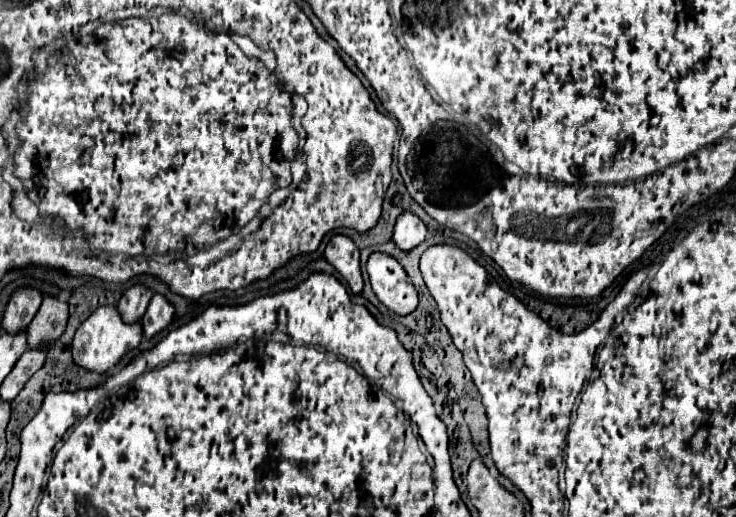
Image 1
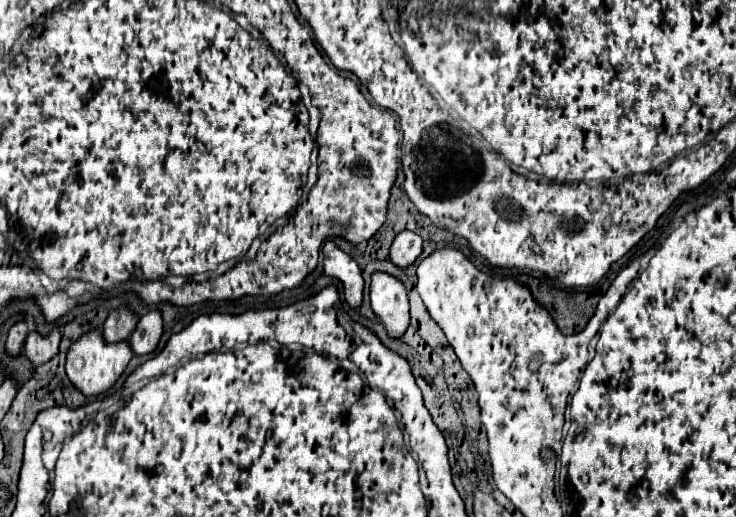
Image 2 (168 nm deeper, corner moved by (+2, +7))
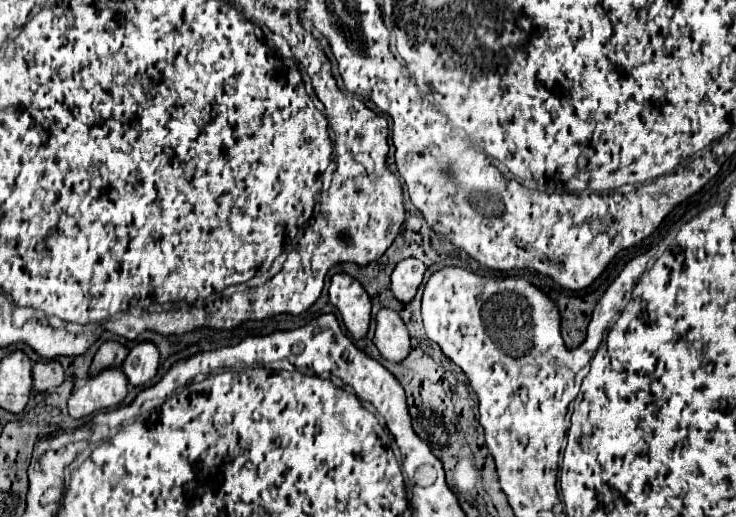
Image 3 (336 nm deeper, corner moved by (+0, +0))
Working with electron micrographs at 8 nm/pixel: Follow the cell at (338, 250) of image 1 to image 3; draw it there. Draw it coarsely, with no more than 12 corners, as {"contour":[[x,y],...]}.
{"contour":[[335,274],[329,300],[351,336],[365,338],[371,300],[349,274]]}

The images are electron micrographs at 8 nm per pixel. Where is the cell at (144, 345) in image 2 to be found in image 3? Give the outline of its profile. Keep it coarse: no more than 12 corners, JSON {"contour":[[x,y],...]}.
{"contour":[[151,342],[131,348],[123,374],[131,386],[149,382],[159,368]]}

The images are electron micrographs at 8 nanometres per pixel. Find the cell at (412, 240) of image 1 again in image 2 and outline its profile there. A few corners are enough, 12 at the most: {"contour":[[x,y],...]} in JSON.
{"contour":[[405,229],[393,239],[389,257],[407,267],[421,253],[421,237]]}

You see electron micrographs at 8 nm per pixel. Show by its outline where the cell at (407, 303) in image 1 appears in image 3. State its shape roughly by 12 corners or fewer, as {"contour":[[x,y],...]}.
{"contour":[[391,308],[377,314],[373,342],[389,362],[411,352],[409,332]]}

